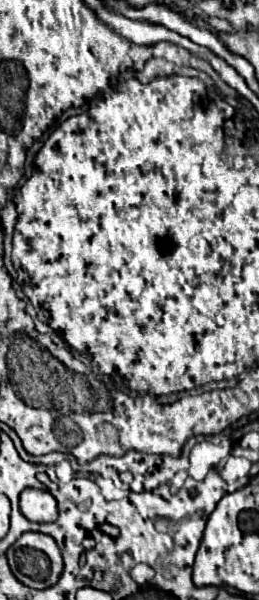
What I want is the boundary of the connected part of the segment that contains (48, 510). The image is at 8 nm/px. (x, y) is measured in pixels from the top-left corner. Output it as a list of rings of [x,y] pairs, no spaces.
[[[24,489],[20,493],[20,511],[34,523],[52,523],[58,519],[56,499],[40,489]]]

